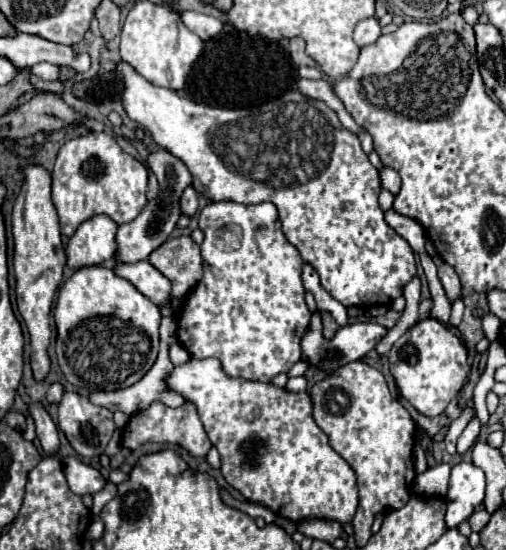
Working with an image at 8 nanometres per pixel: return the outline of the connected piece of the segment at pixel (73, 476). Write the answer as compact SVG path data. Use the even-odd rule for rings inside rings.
M66 457L62 463L64 463L64 473L66 473L68 487L76 495L86 495L86 493L94 495L106 485L106 479L100 475L100 471L82 463L80 459Z

